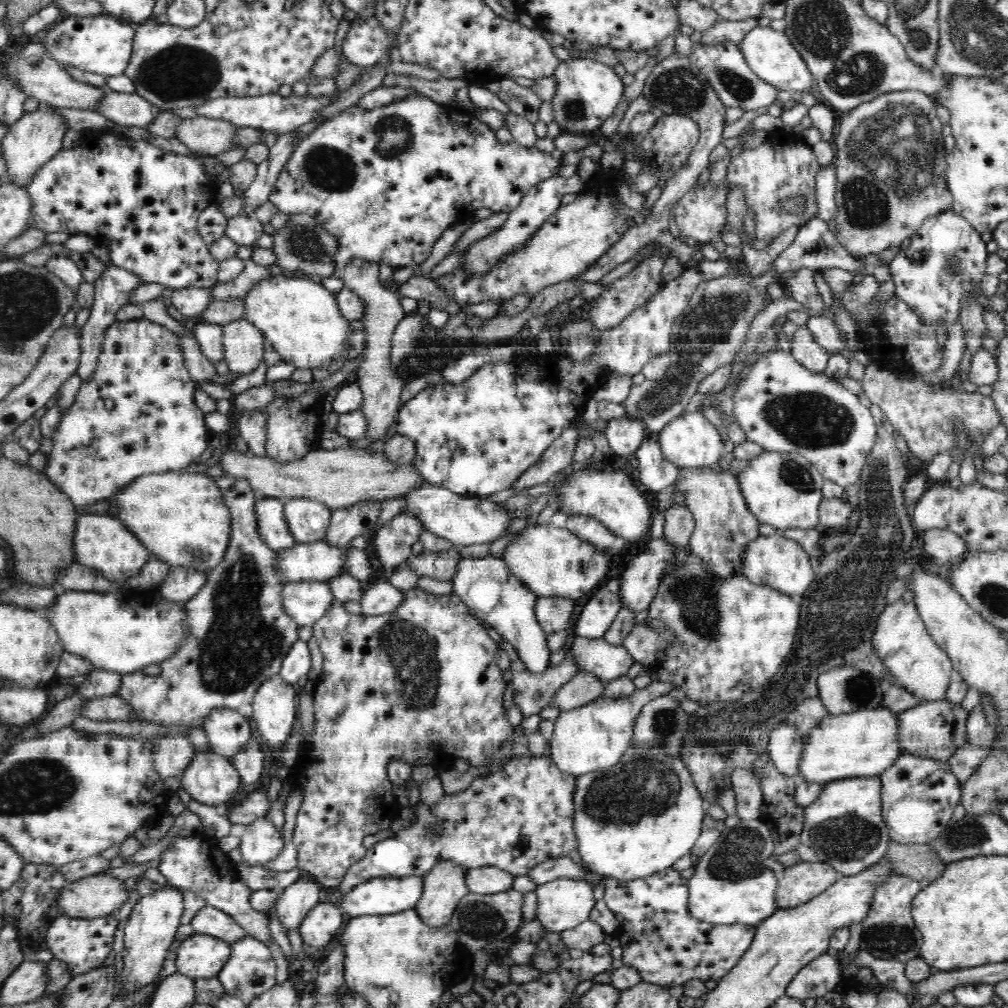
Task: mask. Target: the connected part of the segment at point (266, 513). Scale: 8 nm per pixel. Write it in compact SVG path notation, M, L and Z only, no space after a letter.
M258 496L256 513L258 518L258 531L264 539L266 546L275 551L296 548L297 539L289 531L288 522L285 519L285 500Z

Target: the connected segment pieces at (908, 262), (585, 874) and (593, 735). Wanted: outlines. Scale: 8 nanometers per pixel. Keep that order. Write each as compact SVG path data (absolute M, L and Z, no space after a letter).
M953 209L932 217L918 233L911 238L906 250L900 251L890 262L884 262L880 256L858 257L869 268L888 265L895 294L908 309L919 318L922 325L936 329L938 324L947 325L947 330L959 322L962 304L968 297L976 299L974 286L980 287L982 276L987 273L986 242L973 226Z
M570 857L549 858L537 864L527 875L537 885L543 885L561 878L582 878L586 882L592 883L593 886L604 888L597 873L586 871L580 863L576 863Z
M652 681L632 696L620 699L600 697L572 711L561 712L549 740L550 758L561 771L576 777L612 768L621 761L625 750L632 746L633 731L643 706L674 689L676 687L670 683Z

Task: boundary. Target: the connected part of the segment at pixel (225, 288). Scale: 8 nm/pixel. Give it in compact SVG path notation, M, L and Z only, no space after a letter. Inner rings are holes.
M250 259L245 261L244 270L225 283L216 283L211 286L213 298L216 300L228 300L228 298L240 298L263 278L268 278L270 275L268 267L252 262Z

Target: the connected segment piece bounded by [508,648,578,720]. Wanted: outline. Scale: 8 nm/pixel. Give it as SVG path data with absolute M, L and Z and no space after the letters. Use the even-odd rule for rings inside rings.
M514 648L508 650L511 659L512 686L514 687L513 704L517 704L522 712L523 720L530 716L538 716L546 708L558 688L578 674L578 665L567 656L560 665L548 668L537 676L528 673L526 666L519 659Z

